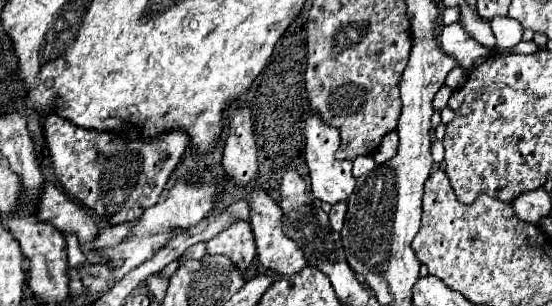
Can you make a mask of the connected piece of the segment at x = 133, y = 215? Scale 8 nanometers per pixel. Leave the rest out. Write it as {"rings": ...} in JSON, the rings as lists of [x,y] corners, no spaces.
{"rings":[[[51,113],[45,119],[45,141],[63,189],[111,225],[119,225],[141,219],[143,211],[157,203],[165,183],[187,149],[189,137],[181,131],[163,133],[149,141],[121,137],[119,133],[81,129]]]}

